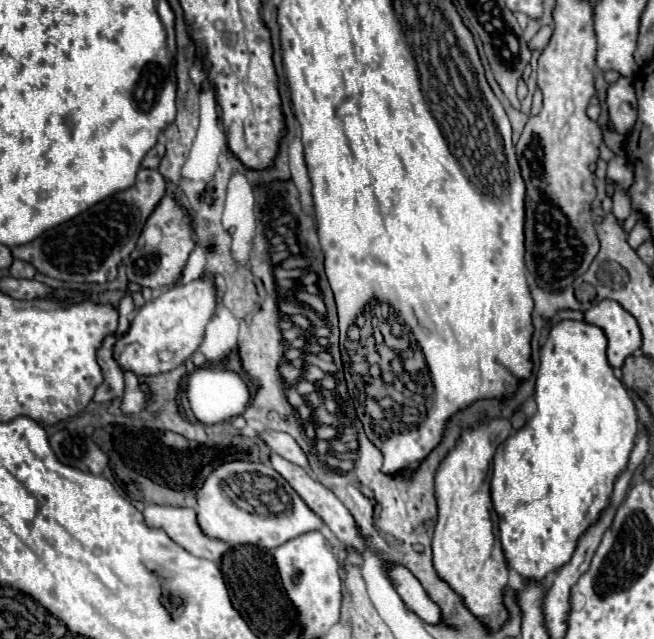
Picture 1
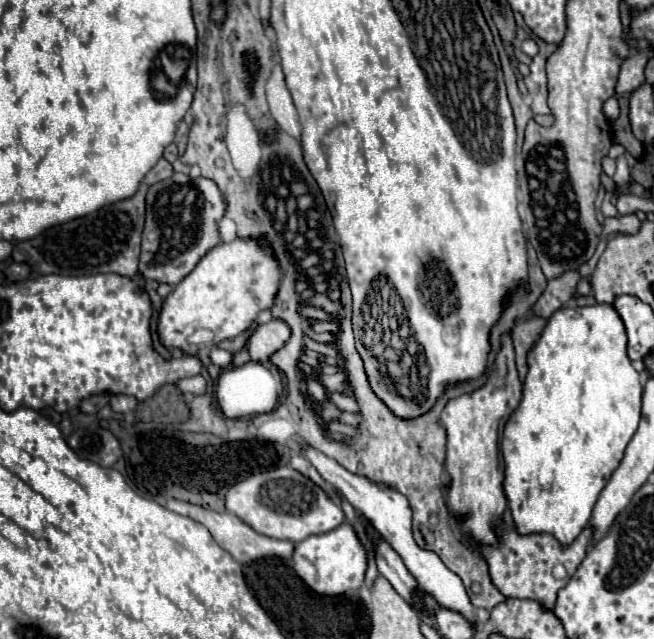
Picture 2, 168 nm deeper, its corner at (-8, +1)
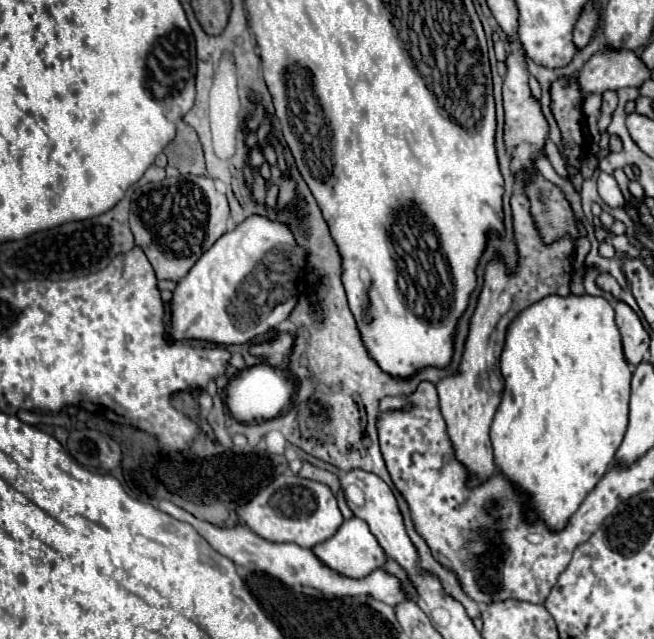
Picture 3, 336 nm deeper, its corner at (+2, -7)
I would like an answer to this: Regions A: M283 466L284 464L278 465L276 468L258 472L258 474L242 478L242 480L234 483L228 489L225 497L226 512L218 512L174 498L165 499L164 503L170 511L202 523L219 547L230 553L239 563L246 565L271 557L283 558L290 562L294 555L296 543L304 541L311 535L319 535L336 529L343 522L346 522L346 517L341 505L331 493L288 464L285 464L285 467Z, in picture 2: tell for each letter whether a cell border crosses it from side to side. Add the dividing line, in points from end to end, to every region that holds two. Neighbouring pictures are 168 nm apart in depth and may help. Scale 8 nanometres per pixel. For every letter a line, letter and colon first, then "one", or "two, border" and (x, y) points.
A: two, border (226, 512), (229, 511), (236, 514), (260, 533), (272, 538), (291, 540), (295, 543)

